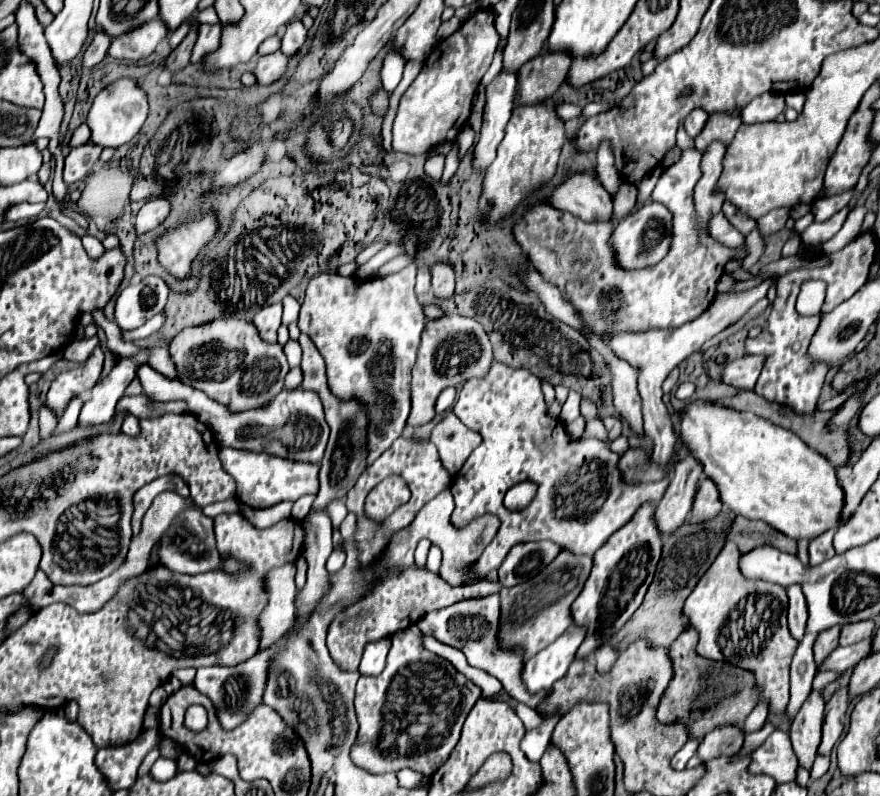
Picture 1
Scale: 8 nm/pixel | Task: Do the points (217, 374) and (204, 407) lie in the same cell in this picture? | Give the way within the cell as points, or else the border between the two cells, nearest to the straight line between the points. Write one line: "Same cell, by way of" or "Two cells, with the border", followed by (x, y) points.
Two cells, with the border (177, 378), (187, 385), (192, 385), (192, 388), (200, 389), (207, 397), (224, 405), (228, 412), (236, 414), (265, 408), (284, 390)

